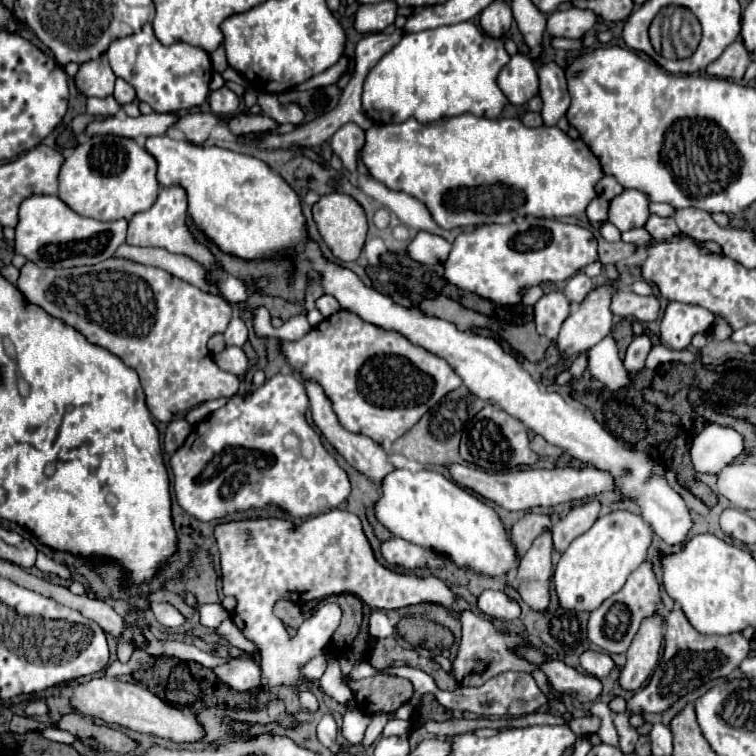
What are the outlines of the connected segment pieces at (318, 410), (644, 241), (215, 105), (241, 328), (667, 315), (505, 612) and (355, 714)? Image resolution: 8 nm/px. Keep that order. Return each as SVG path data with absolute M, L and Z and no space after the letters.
M305 381L303 385L305 385L305 389L307 389L307 397L309 397L309 403L311 403L313 421L315 421L315 425L321 429L321 433L325 435L325 439L337 449L337 453L339 453L351 467L355 467L359 473L363 473L365 477L369 477L371 481L375 481L377 487L381 487L383 477L387 477L387 475L395 469L393 463L389 463L389 455L383 451L383 447L377 445L373 439L369 439L369 437L365 437L365 435L355 435L355 433L343 429L343 427L339 425L339 421L337 421L333 409L331 409L331 403L329 403L329 399L325 397L323 389L321 389L317 383L311 383L311 381Z
M639 227L639 229L625 231L625 233L623 233L623 241L641 247L641 245L651 245L651 243L653 243L653 237L651 237L643 227Z
M221 87L221 89L217 89L217 91L211 91L211 95L209 95L209 105L211 105L211 111L213 111L215 115L231 115L231 113L237 111L239 99L237 99L237 95L235 95L231 89Z
M235 315L233 319L231 319L231 323L229 323L229 327L225 329L225 333L223 333L223 337L225 337L225 343L227 345L237 345L237 347L241 347L245 341L247 341L247 325L245 325L245 321L239 317L239 315Z
M669 303L661 319L661 343L681 351L689 347L695 333L709 333L713 313L699 305Z
M487 589L479 595L477 607L483 615L491 619L517 619L521 615L521 607L515 599L511 599L503 591L493 591L493 589Z
M359 709L347 711L343 715L343 736L352 744L358 744L363 741L365 729L369 727L371 717Z

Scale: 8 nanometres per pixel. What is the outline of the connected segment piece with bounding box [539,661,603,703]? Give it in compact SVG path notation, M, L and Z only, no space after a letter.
M547 661L539 665L545 675L549 677L549 683L555 691L575 695L579 701L595 701L603 689L601 681L591 677L591 675L581 675L573 667L567 667L561 661Z

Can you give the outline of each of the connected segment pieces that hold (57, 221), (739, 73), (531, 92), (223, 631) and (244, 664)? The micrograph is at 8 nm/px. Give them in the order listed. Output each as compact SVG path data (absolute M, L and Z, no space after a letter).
M29 195L19 207L19 223L15 227L15 251L35 265L47 269L95 265L109 259L121 243L125 243L127 221L97 221L77 215L57 195Z
M737 39L735 43L731 43L723 55L719 59L715 59L713 63L707 65L707 73L713 77L723 77L723 79L731 79L731 81L741 81L745 69L751 63L751 55L747 53L745 45Z
M513 55L509 65L499 73L499 87L513 105L525 105L539 93L537 67L525 55Z
M231 617L223 619L221 625L215 629L215 633L227 641L231 647L237 647L237 649L243 649L243 651L257 651L257 647L237 629L237 625L231 621Z
M233 659L213 669L219 681L235 691L259 691L261 689L261 669L255 661Z

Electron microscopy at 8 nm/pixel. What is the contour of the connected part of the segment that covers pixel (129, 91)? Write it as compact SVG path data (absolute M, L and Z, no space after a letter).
M117 79L117 81L115 81L115 91L113 91L113 97L115 97L115 101L117 101L119 105L131 103L131 101L135 101L135 89L133 89L127 81Z

